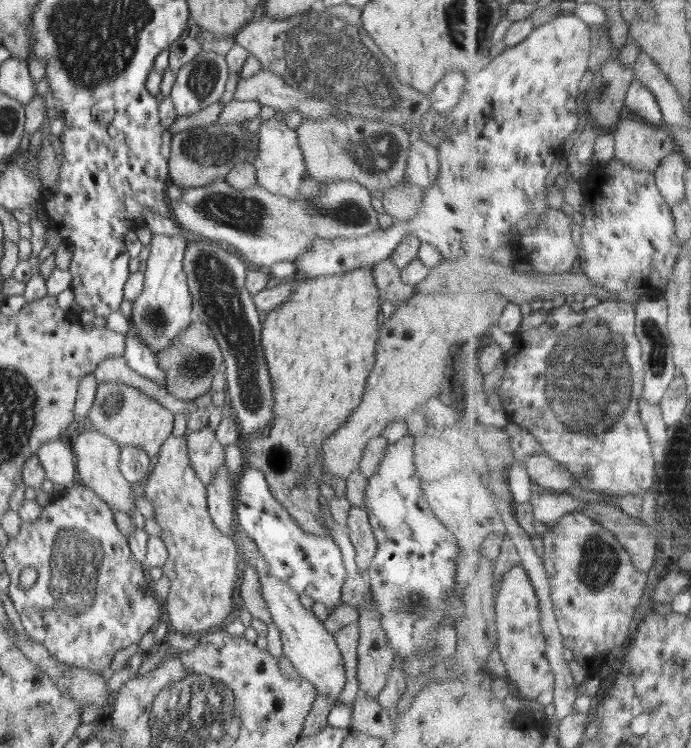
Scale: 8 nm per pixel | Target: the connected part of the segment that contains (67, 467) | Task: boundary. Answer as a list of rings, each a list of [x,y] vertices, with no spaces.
[[[51,440],[40,446],[36,458],[54,484],[68,487],[77,482],[75,457],[71,443],[65,440]]]

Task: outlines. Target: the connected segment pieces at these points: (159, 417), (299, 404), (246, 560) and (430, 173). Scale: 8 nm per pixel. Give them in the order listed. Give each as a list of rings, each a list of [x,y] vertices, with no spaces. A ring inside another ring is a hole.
[[[102,382],[97,386],[87,418],[88,425],[109,436],[120,447],[131,445],[153,458],[158,457],[163,442],[172,434],[175,415],[138,388],[122,382]]]
[[[372,267],[355,268],[345,273],[315,277],[296,276],[290,296],[272,312],[263,316],[261,344],[268,376],[272,380],[272,406],[275,417],[269,428],[256,434],[240,433],[245,467],[264,473],[274,498],[297,520],[303,532],[331,537],[320,511],[322,443],[338,427],[346,426],[347,416],[363,401],[368,375],[374,367],[376,344],[380,341],[381,320],[379,290]]]
[[[236,517],[233,520],[232,538],[238,546],[240,554],[240,565],[250,565],[254,567],[260,575],[262,598],[268,604],[268,610],[272,613],[273,621],[281,632],[283,654],[292,662],[292,666],[297,670],[300,678],[311,682],[318,694],[327,694],[332,698],[334,704],[338,704],[340,693],[346,686],[346,667],[341,654],[341,650],[337,645],[332,634],[328,634],[328,629],[323,623],[314,616],[314,613],[300,603],[299,594],[287,584],[274,578],[268,570],[263,556],[257,549],[257,544],[244,532]]]
[[[414,137],[406,159],[406,178],[427,189],[432,186],[439,173],[437,147],[421,137]]]

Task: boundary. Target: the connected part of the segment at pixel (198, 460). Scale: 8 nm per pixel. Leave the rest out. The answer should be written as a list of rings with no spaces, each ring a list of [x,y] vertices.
[[[203,426],[196,432],[187,432],[188,458],[196,476],[208,486],[225,462],[224,446],[215,437],[212,427]]]

